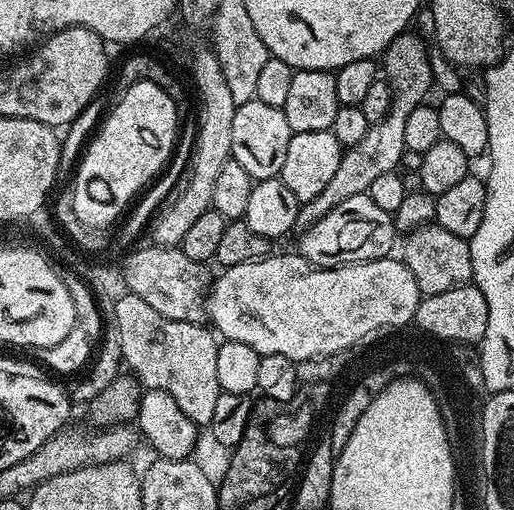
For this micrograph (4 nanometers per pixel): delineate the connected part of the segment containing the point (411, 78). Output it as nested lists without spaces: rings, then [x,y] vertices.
[[[413,32],[396,36],[392,44],[384,52],[384,78],[392,87],[392,105],[390,113],[379,122],[371,125],[369,132],[360,140],[360,144],[343,149],[340,168],[336,168],[336,176],[328,180],[328,185],[316,196],[316,200],[299,205],[296,216],[296,227],[299,231],[312,228],[316,220],[320,220],[336,204],[344,204],[348,196],[365,194],[372,188],[372,183],[384,172],[395,172],[401,164],[401,156],[407,150],[404,144],[404,120],[408,120],[408,112],[423,105],[427,101],[426,93],[434,82],[434,70],[430,67],[430,58],[426,55],[426,46]]]

